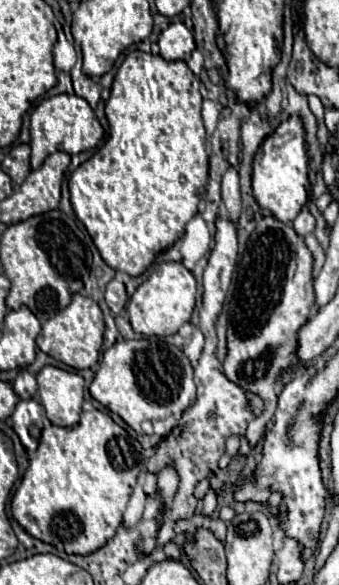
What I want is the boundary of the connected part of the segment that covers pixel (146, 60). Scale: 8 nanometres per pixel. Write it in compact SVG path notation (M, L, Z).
M132 51L120 65L110 99L106 103L106 117L110 135L106 143L82 163L68 181L70 201L78 219L88 229L102 259L114 271L140 276L154 263L156 255L174 245L184 235L186 223L198 213L198 203L208 183L208 153L206 131L200 117L202 95L196 75L178 61L162 59L160 55Z

